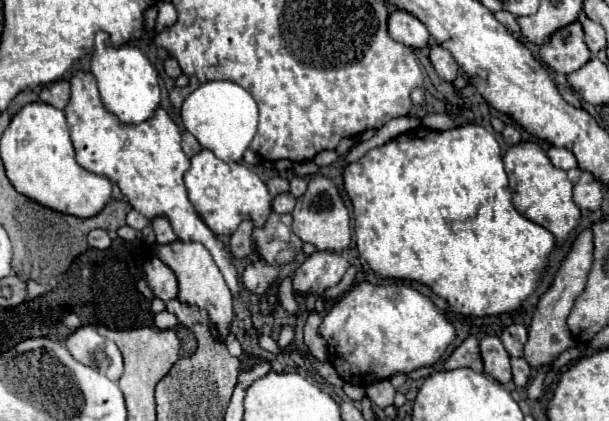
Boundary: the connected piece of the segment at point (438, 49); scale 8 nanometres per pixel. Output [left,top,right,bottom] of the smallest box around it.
[430,46,458,82]

